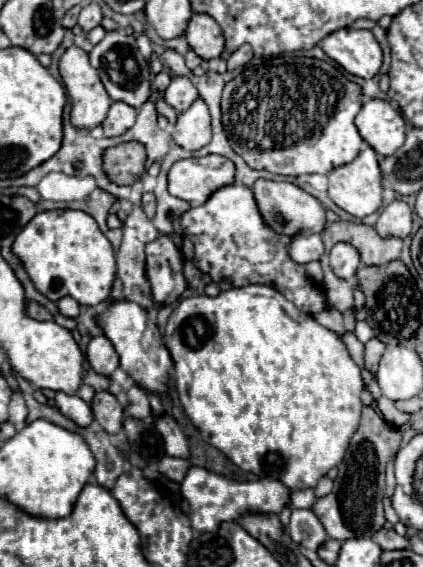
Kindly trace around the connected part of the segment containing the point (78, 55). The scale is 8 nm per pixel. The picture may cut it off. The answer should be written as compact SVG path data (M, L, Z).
M72 45L64 51L64 55L60 57L60 63L58 63L58 71L60 71L60 77L64 81L64 87L68 91L68 97L72 101L72 113L70 113L70 123L74 127L80 127L80 129L94 129L98 127L106 115L108 115L108 109L112 105L112 99L108 97L104 85L100 83L100 75L98 71L88 63L88 53L82 51L80 47Z

